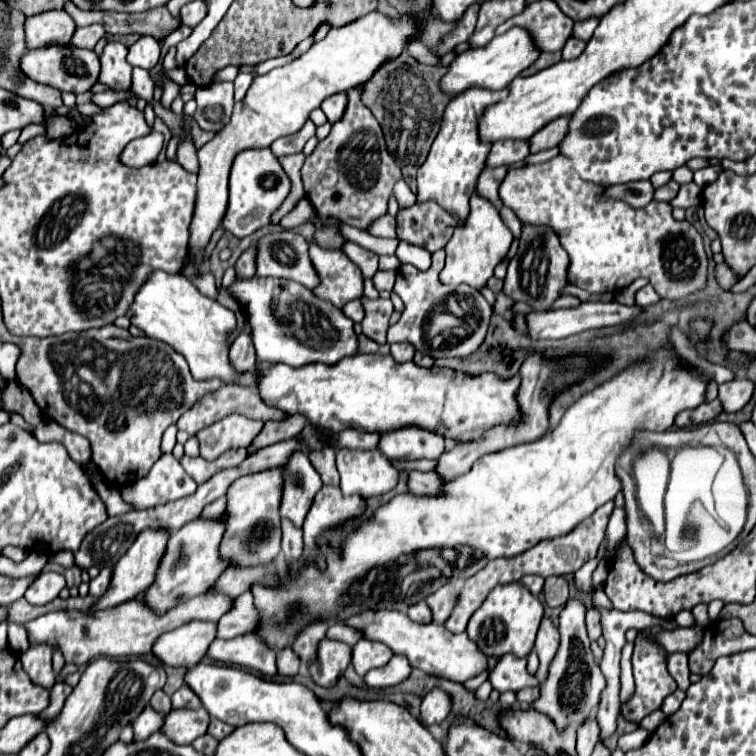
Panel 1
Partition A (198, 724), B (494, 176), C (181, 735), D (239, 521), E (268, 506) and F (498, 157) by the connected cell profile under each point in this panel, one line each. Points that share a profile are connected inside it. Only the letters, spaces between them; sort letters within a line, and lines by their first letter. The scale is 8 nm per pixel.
A C
B
D E
F

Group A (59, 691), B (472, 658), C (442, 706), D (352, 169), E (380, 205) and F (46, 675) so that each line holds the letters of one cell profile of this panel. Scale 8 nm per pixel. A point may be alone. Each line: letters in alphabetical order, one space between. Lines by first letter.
A
B
C
D E
F

